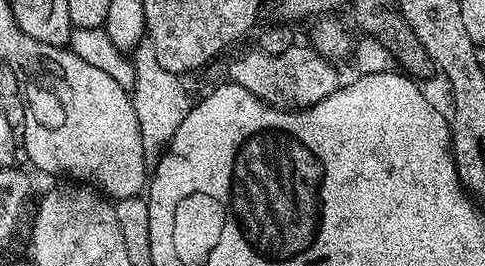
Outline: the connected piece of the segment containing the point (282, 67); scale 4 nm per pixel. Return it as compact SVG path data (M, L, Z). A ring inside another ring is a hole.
M295 44L278 55L264 55L251 50L250 53L230 64L229 79L244 86L249 93L256 94L266 104L283 111L301 111L316 102L323 101L340 87L340 79L331 61L325 60L313 47ZM305 46L305 47L304 47Z

